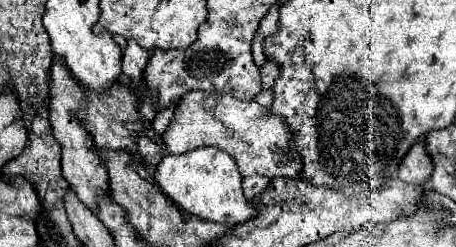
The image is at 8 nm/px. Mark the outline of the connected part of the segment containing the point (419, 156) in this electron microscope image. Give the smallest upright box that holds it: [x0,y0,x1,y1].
[398,139,430,181]

